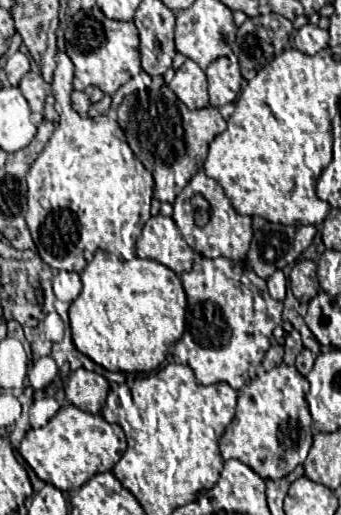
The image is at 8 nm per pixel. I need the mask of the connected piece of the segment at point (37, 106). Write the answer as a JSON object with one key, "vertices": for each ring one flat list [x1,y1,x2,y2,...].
{"vertices":[[27,72,19,84,19,90,23,92,25,100,29,102,29,108,31,112,35,114,41,114,43,110,43,104,45,104,45,96,47,96,47,90,45,90,45,82,41,78,41,74,35,74,35,72]]}

